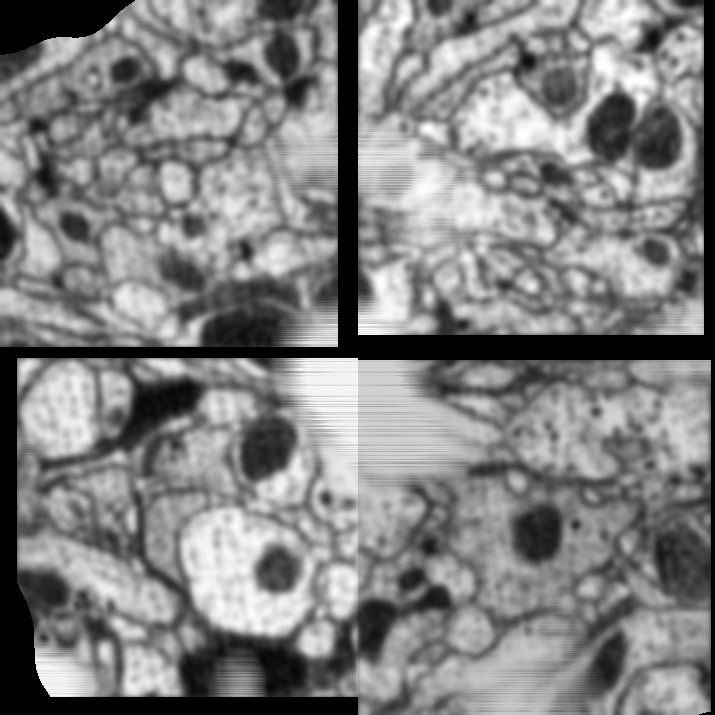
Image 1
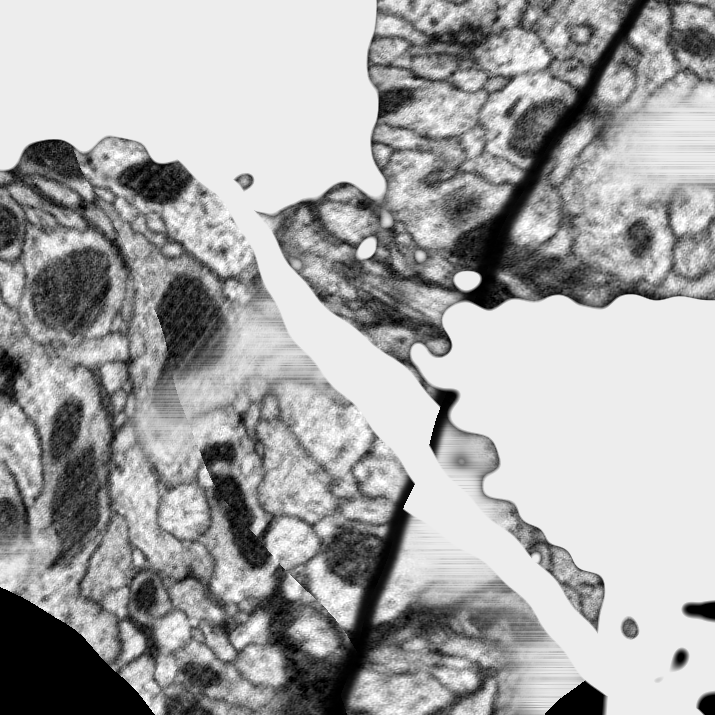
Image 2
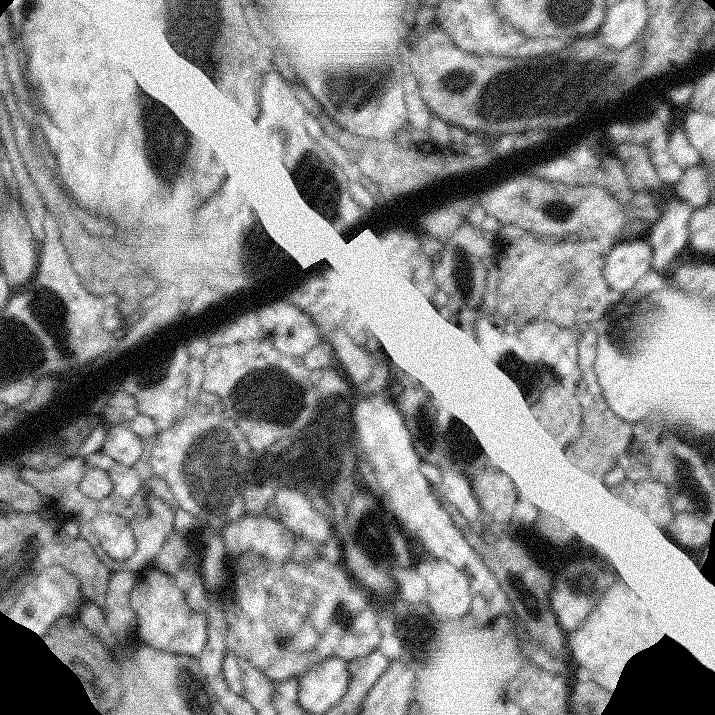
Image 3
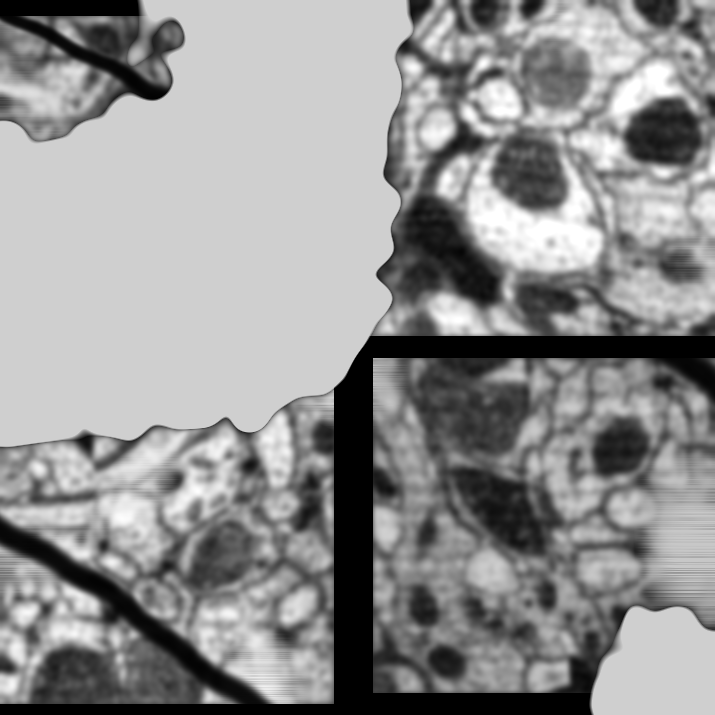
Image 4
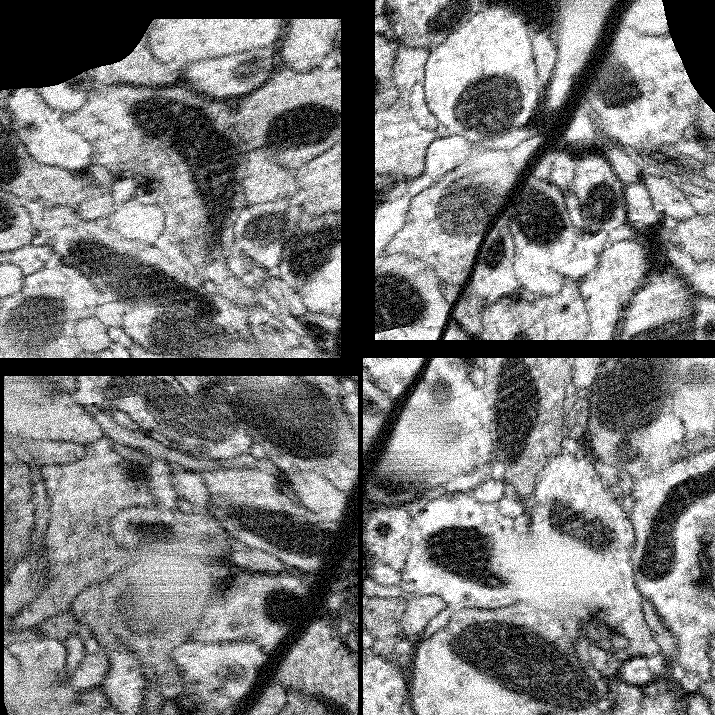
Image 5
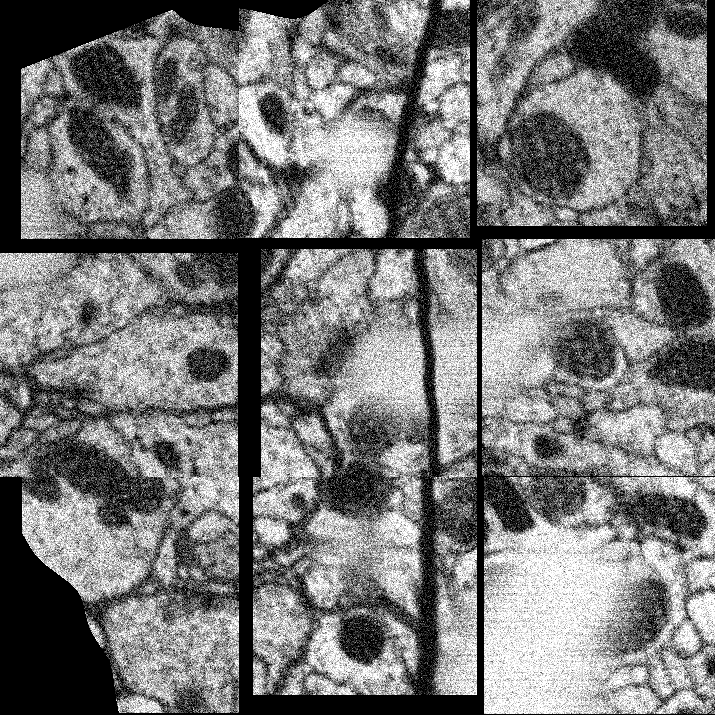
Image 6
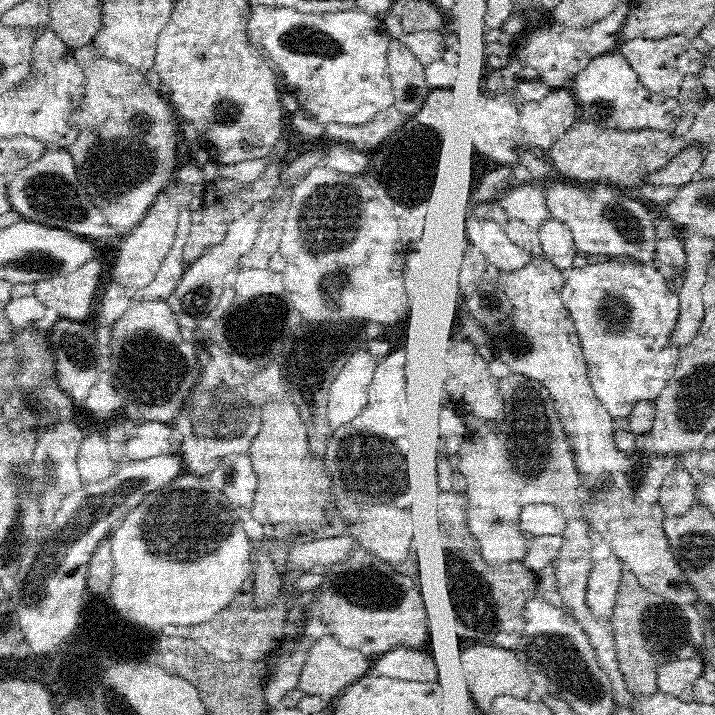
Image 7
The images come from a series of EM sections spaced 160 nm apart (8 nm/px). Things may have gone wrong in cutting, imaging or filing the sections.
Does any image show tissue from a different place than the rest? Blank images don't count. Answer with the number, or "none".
none

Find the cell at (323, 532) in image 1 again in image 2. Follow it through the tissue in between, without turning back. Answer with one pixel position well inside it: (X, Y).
(369, 510)

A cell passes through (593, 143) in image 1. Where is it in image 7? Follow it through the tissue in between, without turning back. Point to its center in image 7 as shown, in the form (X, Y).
(662, 65)

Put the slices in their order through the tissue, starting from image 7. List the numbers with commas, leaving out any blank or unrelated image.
7, 6, 5, 4, 3, 2, 1

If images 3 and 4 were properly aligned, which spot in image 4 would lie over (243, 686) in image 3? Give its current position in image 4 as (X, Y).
(675, 442)

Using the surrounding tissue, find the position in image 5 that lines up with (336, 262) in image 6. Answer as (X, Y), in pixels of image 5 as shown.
(575, 319)

